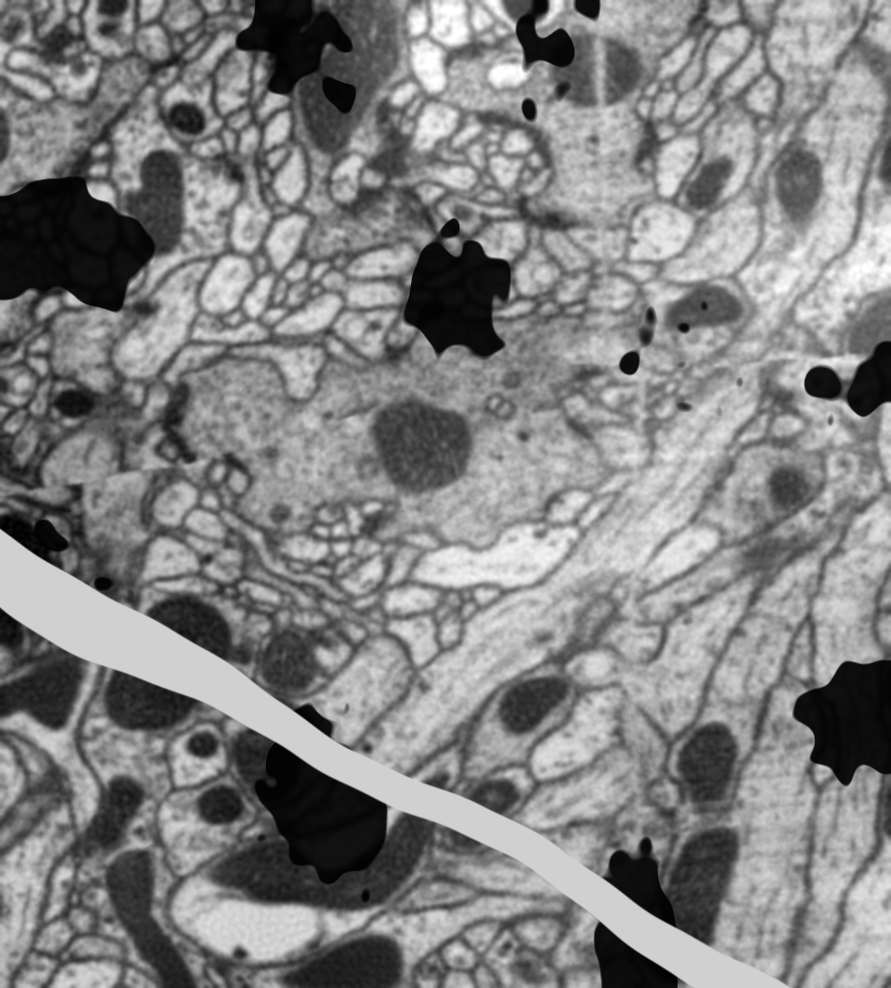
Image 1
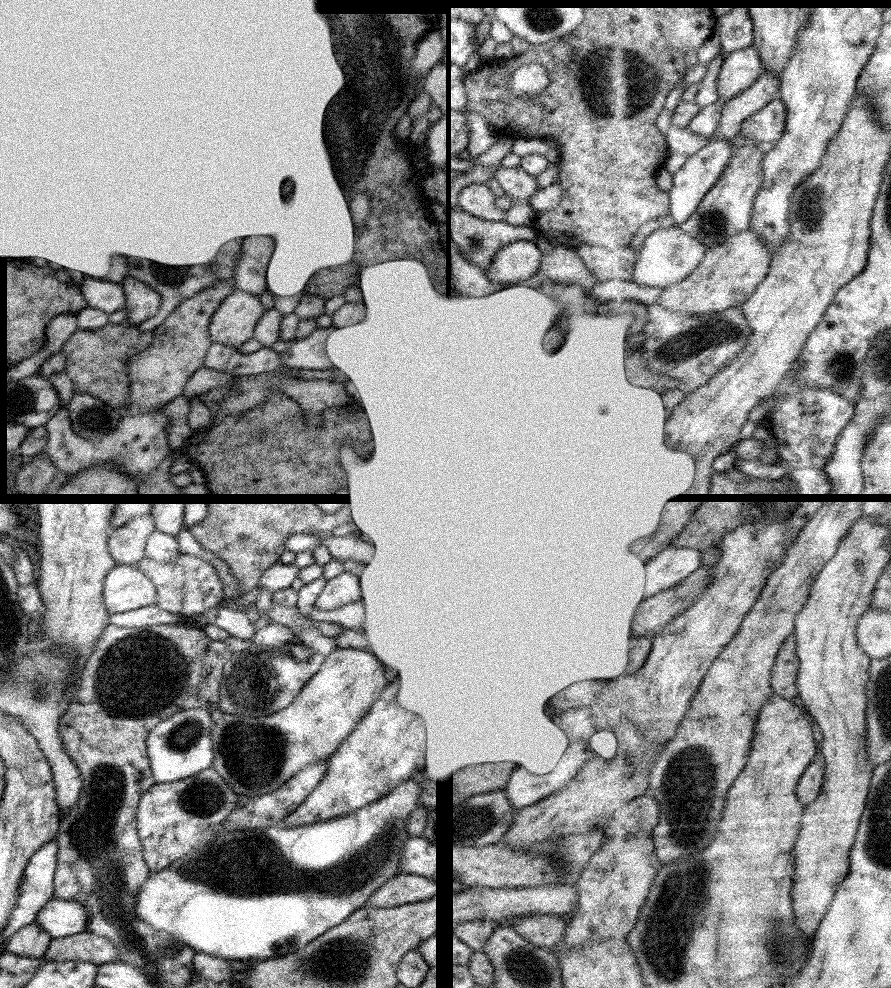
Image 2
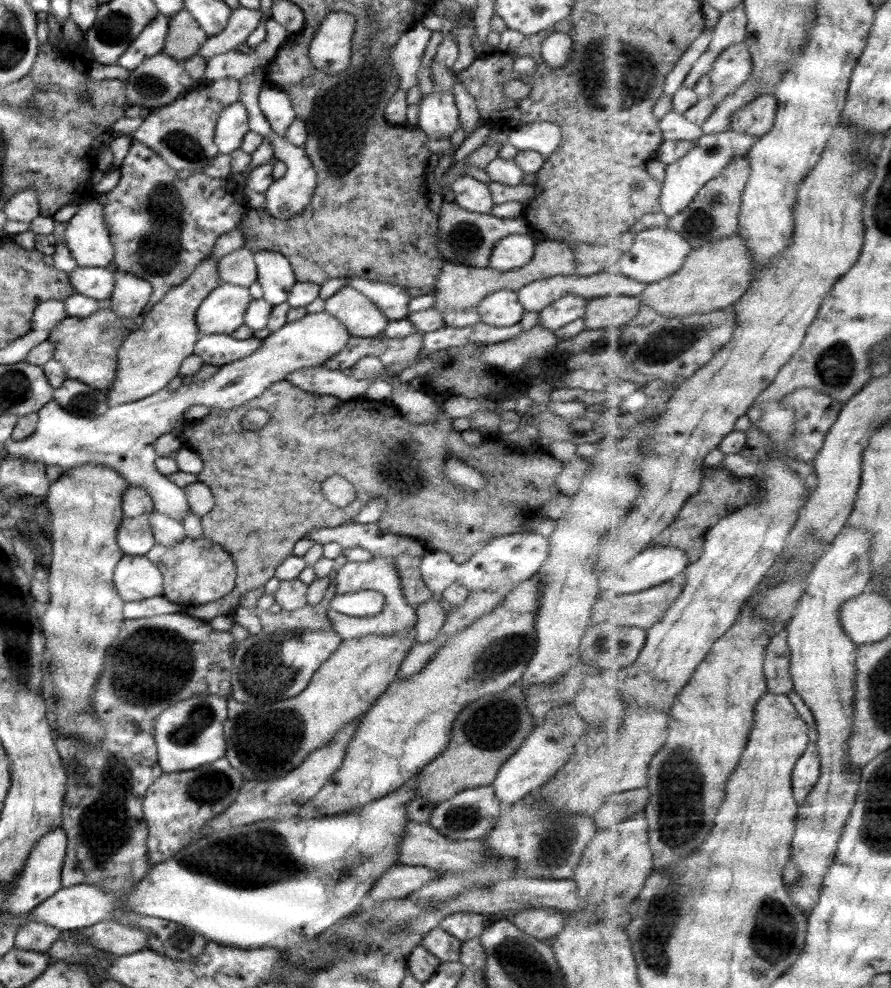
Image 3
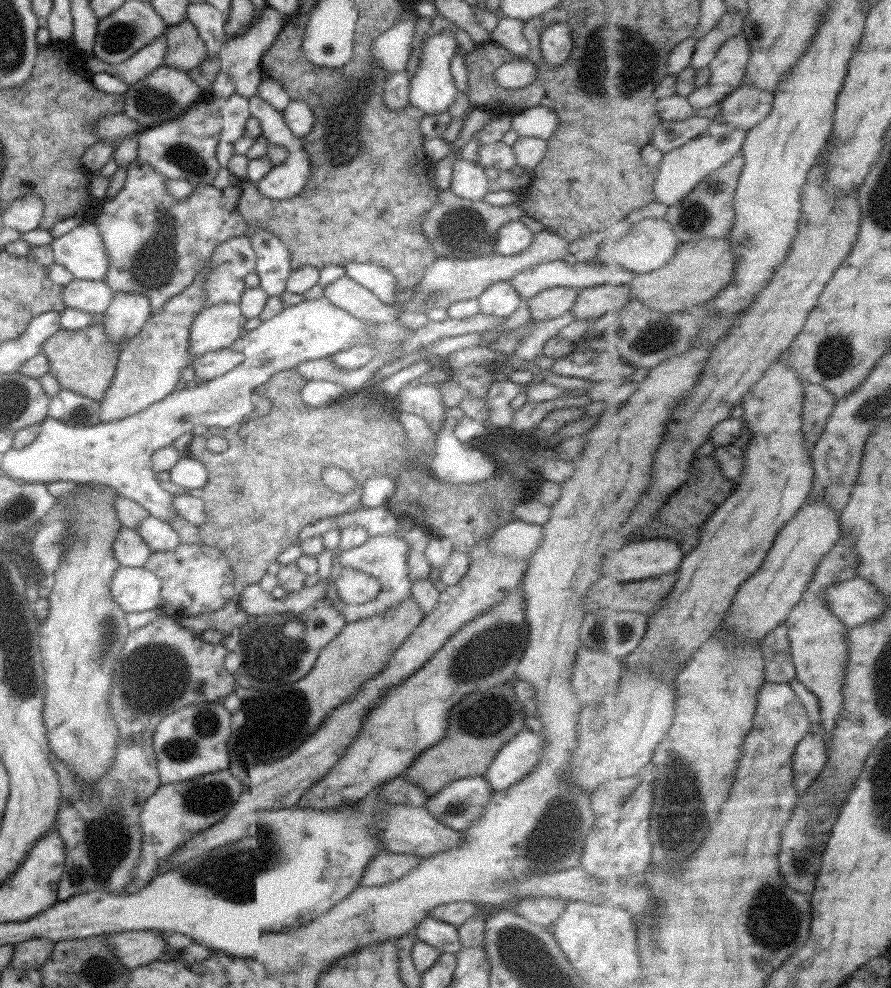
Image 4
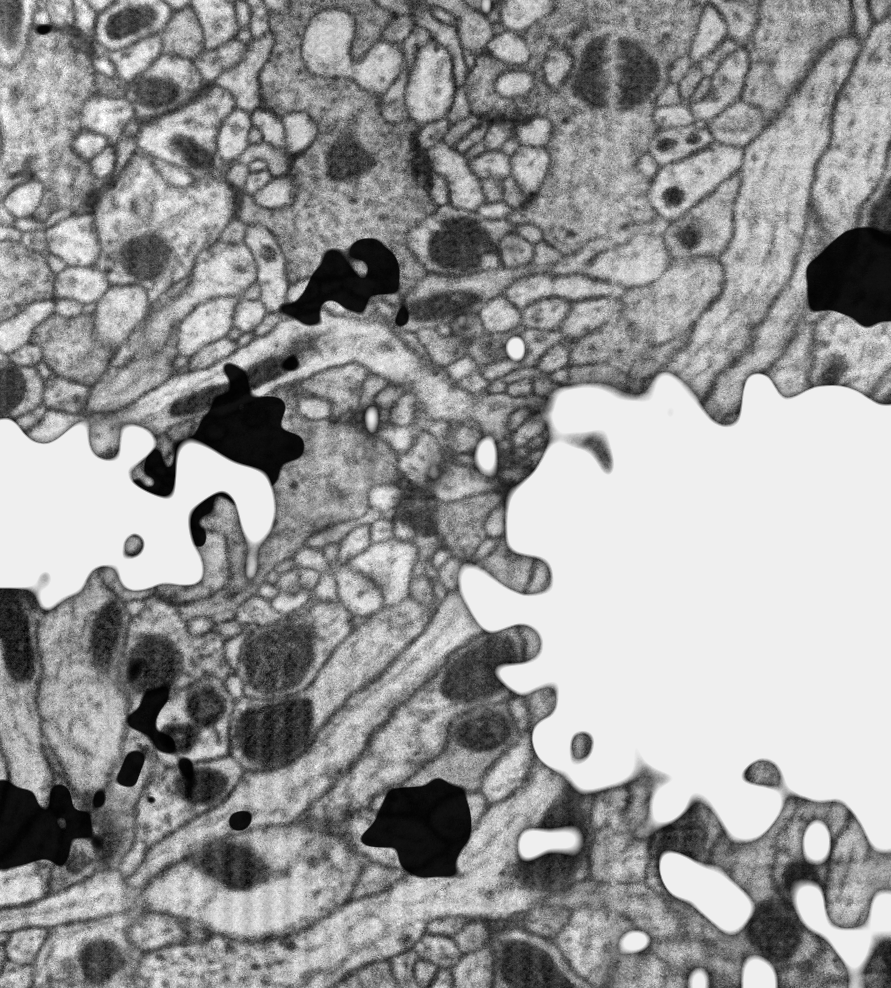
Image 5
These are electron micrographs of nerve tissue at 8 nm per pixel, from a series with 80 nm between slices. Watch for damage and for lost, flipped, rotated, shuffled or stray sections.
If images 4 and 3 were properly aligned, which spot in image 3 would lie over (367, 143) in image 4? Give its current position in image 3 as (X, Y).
(368, 155)

